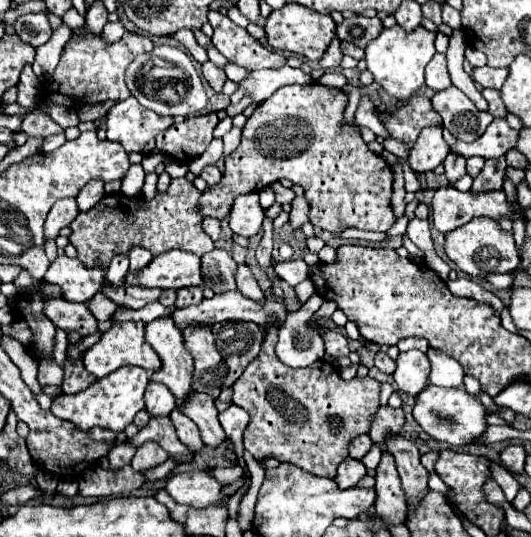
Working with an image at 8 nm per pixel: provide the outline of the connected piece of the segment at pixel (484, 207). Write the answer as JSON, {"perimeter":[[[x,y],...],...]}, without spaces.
{"perimeter":[[[452,186],[438,188],[432,198],[432,224],[438,232],[448,234],[476,216],[490,216],[494,220],[500,216],[512,218],[510,208],[504,190],[472,194],[458,192]]]}

